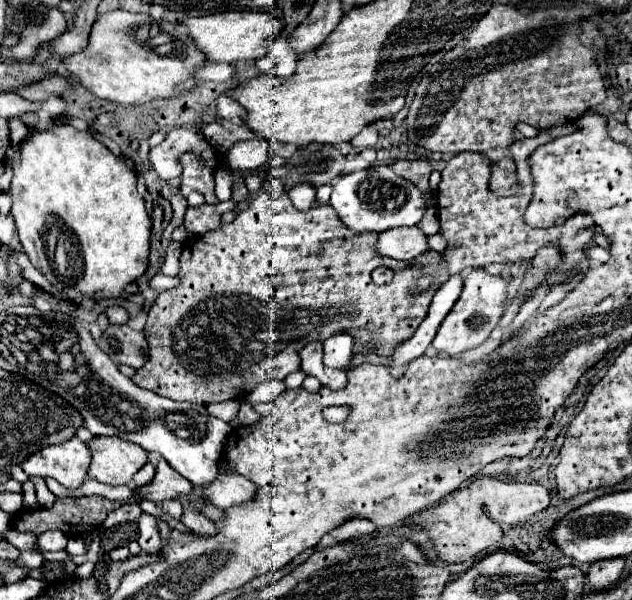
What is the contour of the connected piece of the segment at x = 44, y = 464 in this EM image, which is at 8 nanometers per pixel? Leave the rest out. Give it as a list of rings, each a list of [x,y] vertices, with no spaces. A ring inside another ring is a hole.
[[[79,437],[45,447],[28,457],[21,467],[28,476],[53,477],[67,489],[77,489],[87,477],[91,451]]]

